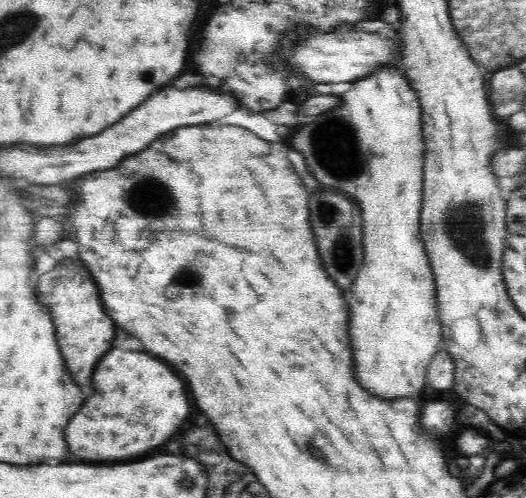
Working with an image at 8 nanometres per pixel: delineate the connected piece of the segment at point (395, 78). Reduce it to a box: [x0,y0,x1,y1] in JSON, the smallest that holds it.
[298,66,442,400]

